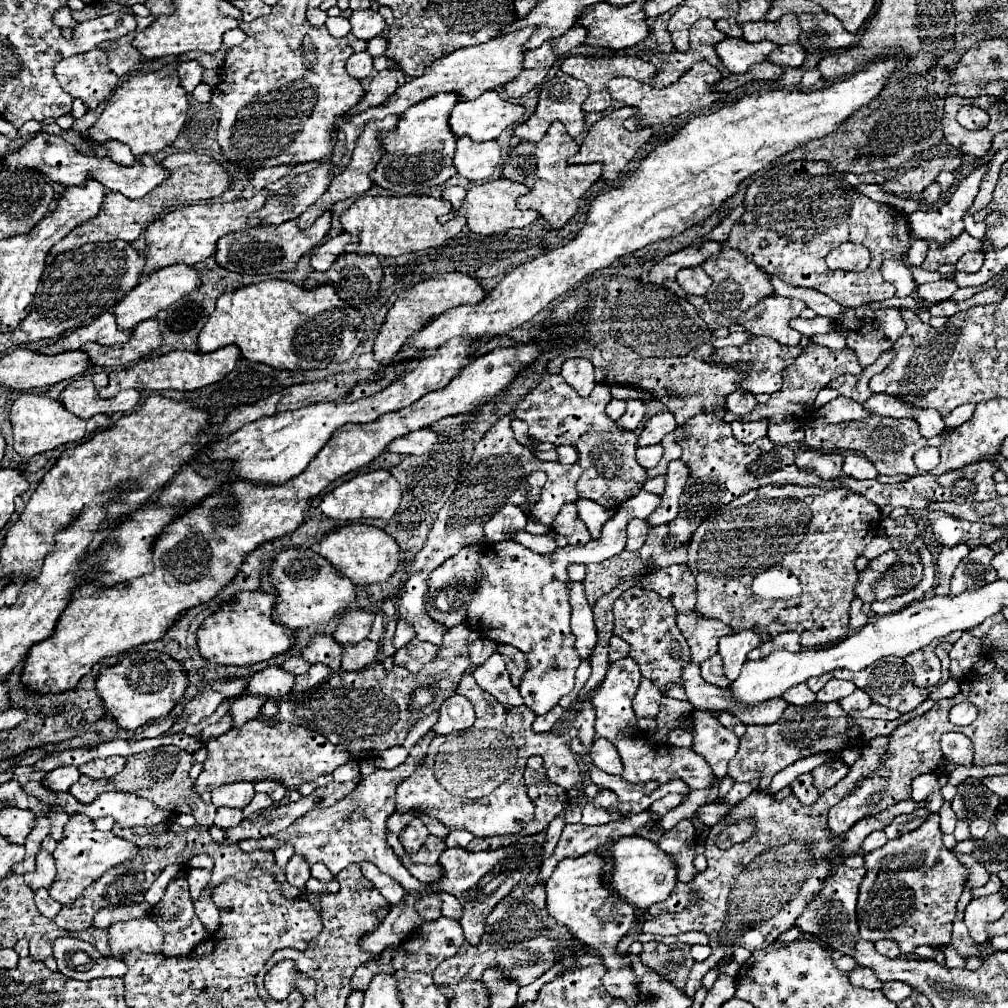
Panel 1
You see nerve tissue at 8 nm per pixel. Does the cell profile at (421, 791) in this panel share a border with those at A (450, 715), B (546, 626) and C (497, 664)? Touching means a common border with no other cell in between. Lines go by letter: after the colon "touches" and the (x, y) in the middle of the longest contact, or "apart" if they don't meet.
A: touches (474, 716)
B: touches (530, 708)
C: touches (492, 694)

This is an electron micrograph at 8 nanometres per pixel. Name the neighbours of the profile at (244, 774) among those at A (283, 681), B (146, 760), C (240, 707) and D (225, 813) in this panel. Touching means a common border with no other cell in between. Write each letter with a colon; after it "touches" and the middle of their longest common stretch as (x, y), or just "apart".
A: touches (273, 698)
B: touches (193, 791)
C: touches (252, 718)
D: apart

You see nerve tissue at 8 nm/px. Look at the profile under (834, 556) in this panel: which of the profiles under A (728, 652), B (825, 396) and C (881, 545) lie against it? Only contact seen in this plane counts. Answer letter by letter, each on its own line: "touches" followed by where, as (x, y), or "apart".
A: touches (751, 630)
B: apart
C: touches (869, 543)

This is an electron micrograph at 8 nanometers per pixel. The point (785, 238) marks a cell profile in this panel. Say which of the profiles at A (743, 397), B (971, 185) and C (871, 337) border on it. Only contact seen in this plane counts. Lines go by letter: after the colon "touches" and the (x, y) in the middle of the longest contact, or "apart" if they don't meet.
A: apart
B: touches (909, 227)
C: touches (854, 307)

